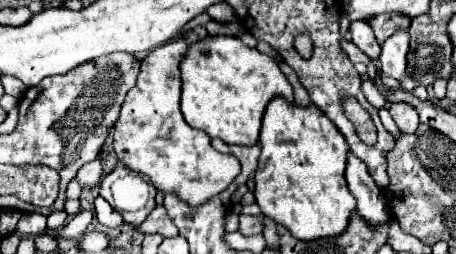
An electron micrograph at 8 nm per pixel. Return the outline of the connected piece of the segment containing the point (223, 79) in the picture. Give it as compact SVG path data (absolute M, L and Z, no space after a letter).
M210 36L204 40L204 48L208 54L202 54L200 48L192 48L188 56L182 60L182 114L184 120L192 128L204 130L210 138L220 138L226 144L236 144L236 146L254 146L258 144L258 134L260 134L260 124L264 110L268 102L276 96L282 96L288 102L294 102L292 86L286 80L286 76L280 72L278 64L258 52L256 48L248 48L240 38L234 36Z

